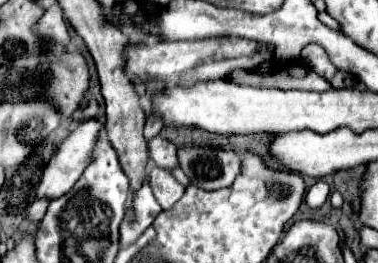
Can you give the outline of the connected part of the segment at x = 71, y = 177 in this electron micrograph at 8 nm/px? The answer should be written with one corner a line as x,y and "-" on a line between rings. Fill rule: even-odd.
88,119
68,135
44,169
44,177
38,185
38,197
56,199
74,187
84,173
84,167
92,161
92,151
102,129
104,121

